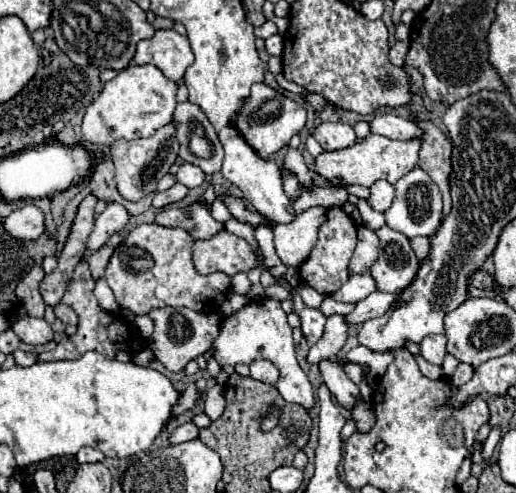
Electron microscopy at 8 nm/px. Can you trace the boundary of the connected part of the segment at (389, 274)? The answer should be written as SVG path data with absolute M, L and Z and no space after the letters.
M383 226L375 230L381 240L379 258L371 266L371 276L377 282L381 292L399 292L407 284L411 284L411 276L415 276L419 268L419 260L409 246L407 236L401 232Z

